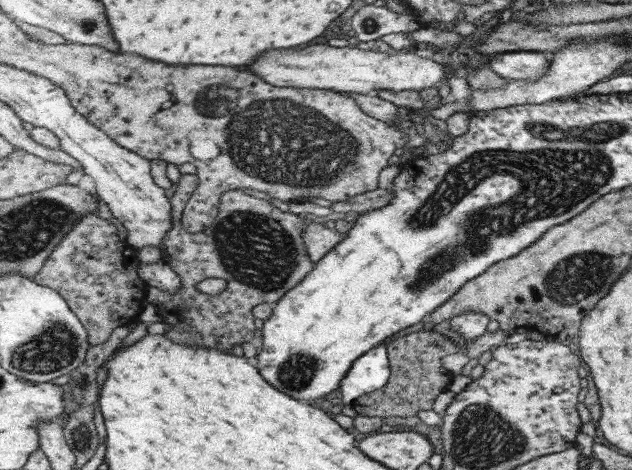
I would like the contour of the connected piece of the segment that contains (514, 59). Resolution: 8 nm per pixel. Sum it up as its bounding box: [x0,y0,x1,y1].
[485,52,550,80]

